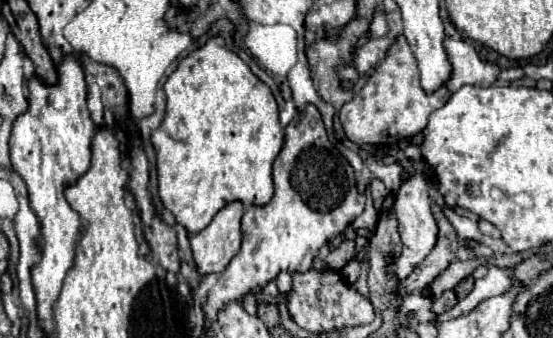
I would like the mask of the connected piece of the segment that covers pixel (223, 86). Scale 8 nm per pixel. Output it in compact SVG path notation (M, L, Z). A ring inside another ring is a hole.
M212 38L208 40L200 50L192 52L190 56L186 56L184 60L180 60L178 68L174 70L174 74L166 80L164 84L164 92L166 92L166 98L168 98L168 104L166 104L166 116L164 116L164 122L160 124L158 130L152 132L152 144L156 148L156 170L158 170L158 196L164 204L166 210L170 210L176 218L178 224L182 224L188 234L198 234L202 232L210 222L212 218L218 214L218 210L222 210L226 204L238 200L242 202L244 206L266 206L274 194L274 184L272 184L272 162L274 158L278 156L278 152L282 150L284 146L284 128L280 126L278 122L278 106L276 106L276 100L270 92L270 88L260 82L252 72L250 68L234 54L230 52L226 46L224 46L224 40L222 38Z

